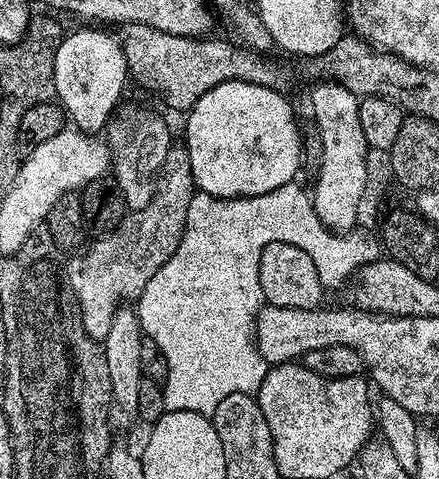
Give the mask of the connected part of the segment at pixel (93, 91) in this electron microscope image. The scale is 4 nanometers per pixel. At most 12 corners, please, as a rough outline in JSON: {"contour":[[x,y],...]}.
{"contour":[[64,34],[55,93],[76,128],[108,126],[129,83],[123,44]]}

